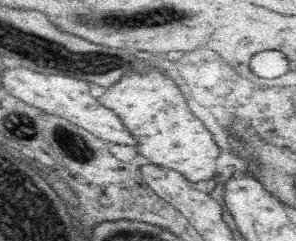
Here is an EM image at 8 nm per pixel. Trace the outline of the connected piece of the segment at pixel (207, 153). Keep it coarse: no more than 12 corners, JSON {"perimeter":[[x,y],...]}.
{"perimeter":[[160,72],[124,76],[97,101],[147,164],[194,184],[218,146]]}

